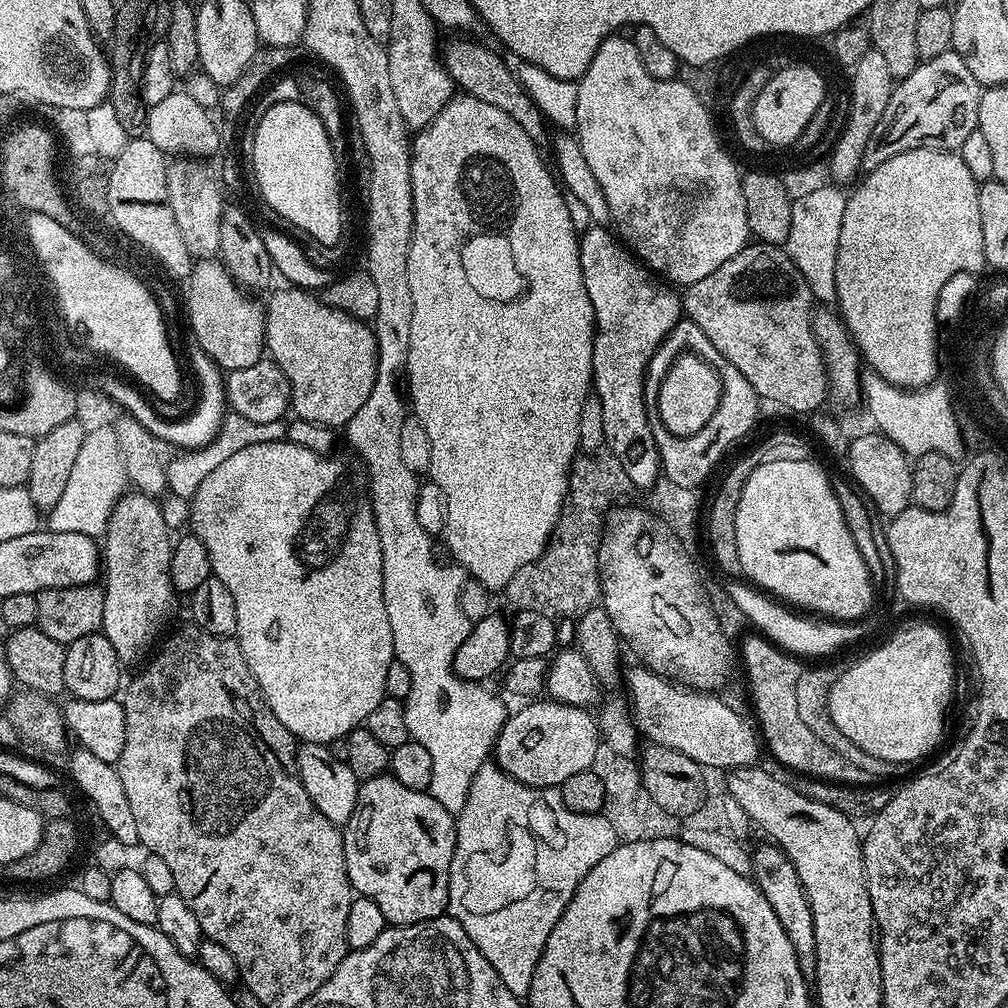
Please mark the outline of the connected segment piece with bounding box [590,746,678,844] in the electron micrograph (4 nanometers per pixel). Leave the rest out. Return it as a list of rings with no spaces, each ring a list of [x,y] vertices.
[[[601,746],[598,754],[594,754],[590,770],[598,778],[598,782],[602,782],[602,815],[610,822],[610,826],[614,826],[617,841],[629,844],[639,840],[662,840],[671,837],[677,831],[678,824],[674,817],[662,810],[662,806],[658,806],[658,802],[654,802],[650,794],[646,794],[635,759],[619,756],[614,750]]]

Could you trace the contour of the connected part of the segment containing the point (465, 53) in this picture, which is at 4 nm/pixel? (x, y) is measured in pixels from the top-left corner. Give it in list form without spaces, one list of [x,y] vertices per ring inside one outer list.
[[[476,38],[456,39],[460,40],[452,40],[445,48],[444,45],[442,48],[444,69],[450,74],[453,85],[465,96],[473,96],[482,102],[487,102],[490,106],[498,106],[498,110],[510,114],[510,118],[514,118],[514,122],[518,122],[518,126],[522,126],[522,130],[526,130],[526,134],[537,146],[547,145],[550,140],[549,125],[536,103],[529,98],[521,77],[517,73],[515,76],[508,69],[507,62],[496,53],[491,52],[486,45],[472,40]]]

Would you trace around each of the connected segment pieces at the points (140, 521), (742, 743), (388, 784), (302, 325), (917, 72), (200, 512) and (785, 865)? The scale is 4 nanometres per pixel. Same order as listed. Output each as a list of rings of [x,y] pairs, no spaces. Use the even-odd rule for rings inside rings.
[[[125,494],[120,497],[120,501],[108,515],[108,529],[104,531],[102,537],[102,587],[104,589],[102,635],[108,639],[110,646],[114,646],[114,654],[118,654],[120,663],[124,666],[134,663],[135,660],[143,661],[149,655],[148,647],[152,643],[155,645],[161,639],[160,631],[163,630],[164,623],[172,612],[172,596],[174,597],[170,578],[170,558],[174,540],[173,537],[168,537],[168,524],[164,521],[164,512],[156,505],[157,497],[133,495]]]
[[[636,666],[636,669],[628,676],[626,700],[630,705],[631,721],[644,740],[648,739],[648,742],[653,745],[668,748],[671,752],[686,754],[686,758],[693,760],[700,768],[714,766],[731,770],[755,765],[759,761],[756,759],[760,756],[760,750],[762,752],[762,740],[753,721],[739,716],[726,701],[719,700],[718,697],[719,695],[711,692],[701,692],[675,683],[643,666]]]
[[[390,774],[363,781],[358,790],[354,814],[343,825],[346,874],[353,889],[361,896],[378,902],[389,925],[417,924],[445,915],[448,907],[450,866],[456,845],[456,822],[453,813],[432,797],[431,792],[419,792],[402,786]]]
[[[283,286],[266,303],[264,342],[267,355],[288,379],[292,402],[290,412],[297,420],[318,423],[333,430],[343,429],[362,410],[376,381],[376,333],[363,320],[355,320],[324,303],[319,295],[293,286]]]
[[[945,54],[917,64],[916,69],[907,78],[893,87],[890,102],[886,102],[886,111],[882,114],[882,118],[878,118],[878,126],[874,126],[870,142],[866,142],[864,168],[868,170],[877,168],[882,166],[882,162],[898,154],[925,146],[941,150],[959,150],[969,134],[977,131],[981,91],[982,86],[976,81],[974,74],[970,74],[970,66],[966,66],[966,62],[962,62],[960,56]]]
[[[287,438],[262,442],[254,446],[246,446],[246,450],[238,450],[238,454],[230,454],[230,458],[226,458],[226,462],[222,462],[222,466],[218,466],[212,473],[206,474],[206,478],[202,478],[195,496],[191,497],[190,500],[190,504],[192,504],[191,531],[202,542],[206,554],[210,554],[212,575],[219,578],[222,586],[226,586],[226,590],[230,590],[231,596],[234,597],[234,610],[238,610],[238,626],[236,627],[234,636],[240,642],[240,649],[246,658],[246,666],[250,670],[252,677],[256,680],[256,685],[259,686],[260,692],[264,695],[264,700],[270,706],[274,718],[278,718],[278,722],[282,722],[282,726],[286,726],[286,730],[293,738],[306,744],[330,745],[333,742],[340,742],[347,737],[353,728],[363,725],[367,721],[369,714],[374,711],[374,706],[378,706],[378,702],[386,699],[384,694],[386,690],[386,670],[394,663],[394,634],[390,634],[390,618],[386,618],[386,602],[382,594],[382,548],[380,546],[380,539],[378,538],[378,526],[374,522],[372,498],[368,495],[368,477],[364,461],[359,458],[353,458],[351,455],[348,455],[349,457],[334,455],[320,455],[300,445],[292,444]]]
[[[766,844],[758,849],[754,848],[752,852],[752,878],[760,892],[770,902],[774,914],[778,915],[778,920],[782,928],[786,930],[786,936],[798,956],[799,969],[802,970],[806,978],[812,978],[816,975],[817,966],[817,946],[814,938],[813,912],[810,910],[808,899],[805,896],[804,888],[801,886],[801,880],[798,878],[797,871],[793,864],[780,848],[773,844]]]

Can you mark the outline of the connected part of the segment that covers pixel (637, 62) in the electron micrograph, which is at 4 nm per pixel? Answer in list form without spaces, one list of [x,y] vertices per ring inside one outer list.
[[[613,34],[600,43],[590,66],[576,84],[576,89],[578,90],[578,104],[574,135],[581,146],[582,155],[586,158],[591,173],[597,178],[598,185],[601,186],[602,192],[606,196],[611,223],[614,228],[616,226],[615,231],[618,233],[619,239],[653,273],[659,274],[665,281],[671,282],[673,285],[687,286],[700,281],[701,278],[706,278],[706,274],[714,274],[714,270],[718,270],[718,266],[722,266],[722,262],[730,262],[730,258],[734,258],[734,254],[743,250],[744,245],[749,243],[750,233],[746,222],[746,198],[742,198],[742,182],[740,181],[742,172],[741,169],[736,169],[735,162],[724,153],[724,148],[720,145],[715,130],[712,129],[712,116],[708,113],[709,105],[704,104],[698,98],[698,94],[694,94],[694,90],[690,90],[690,86],[683,84],[679,78],[659,80],[646,74],[646,66],[642,66],[642,58],[638,58],[638,50],[632,39],[624,34]]]

